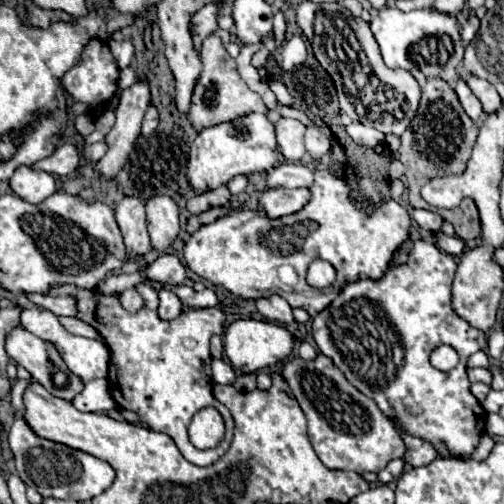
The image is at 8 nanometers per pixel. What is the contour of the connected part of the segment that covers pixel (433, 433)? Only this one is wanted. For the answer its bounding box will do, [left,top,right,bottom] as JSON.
[313,240,487,458]

